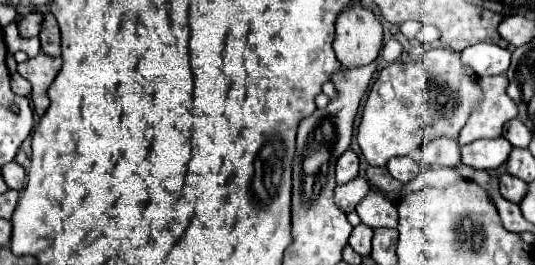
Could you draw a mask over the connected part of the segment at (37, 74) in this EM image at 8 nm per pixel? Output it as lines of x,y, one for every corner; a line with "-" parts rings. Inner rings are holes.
40,53
38,57
28,59
24,63
18,63
18,73
32,83
32,105
40,117
46,113
46,109
50,105
46,91
52,85
52,81
56,79
60,67
62,67
60,57
48,57
44,53

